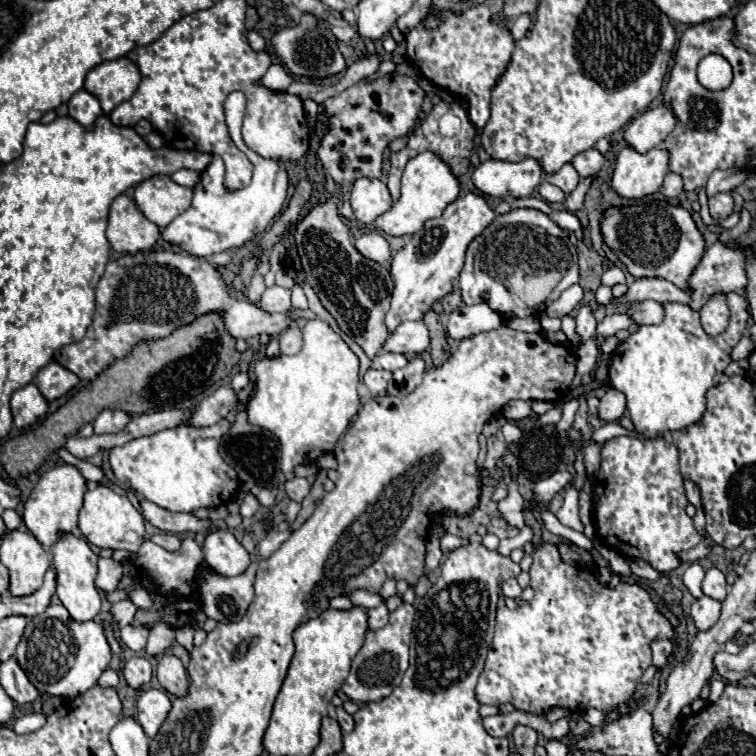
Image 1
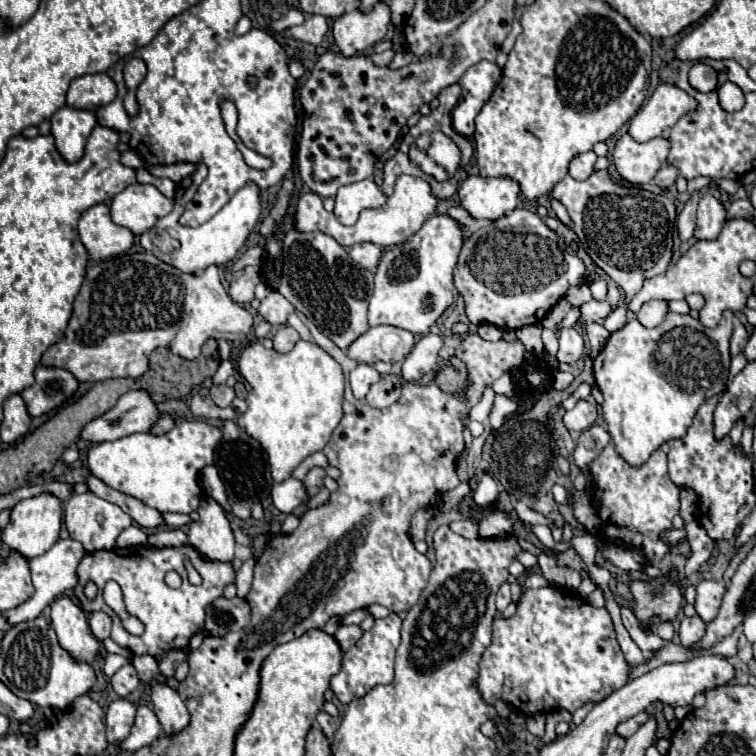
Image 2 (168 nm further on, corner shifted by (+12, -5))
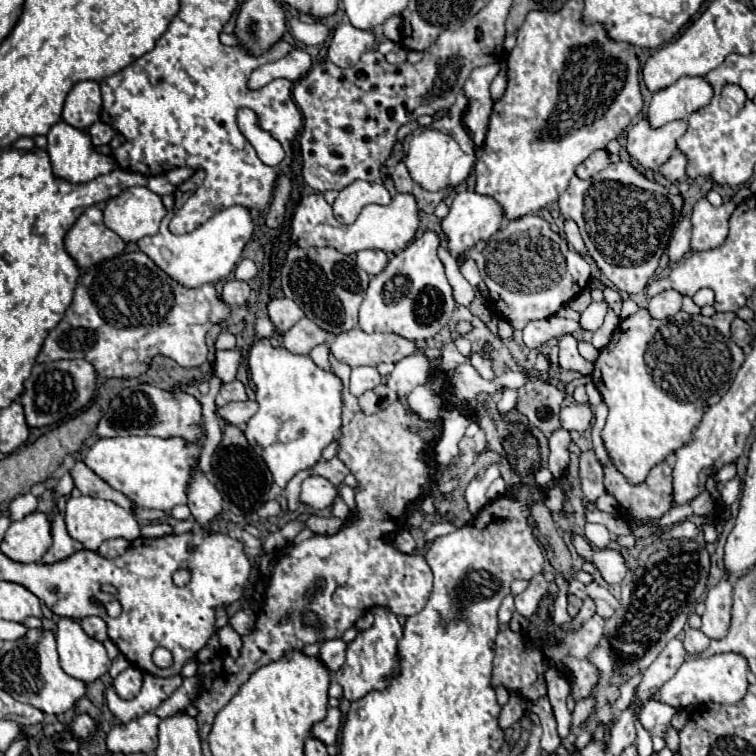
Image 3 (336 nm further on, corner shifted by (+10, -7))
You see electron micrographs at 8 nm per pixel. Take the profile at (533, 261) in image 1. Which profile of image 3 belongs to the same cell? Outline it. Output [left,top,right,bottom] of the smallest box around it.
[458,214,590,330]

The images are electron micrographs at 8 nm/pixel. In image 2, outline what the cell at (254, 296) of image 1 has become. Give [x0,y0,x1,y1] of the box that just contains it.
[230,266,260,304]

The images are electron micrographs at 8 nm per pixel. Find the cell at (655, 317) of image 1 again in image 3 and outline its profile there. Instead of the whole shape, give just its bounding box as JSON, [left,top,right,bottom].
[648,290,682,320]

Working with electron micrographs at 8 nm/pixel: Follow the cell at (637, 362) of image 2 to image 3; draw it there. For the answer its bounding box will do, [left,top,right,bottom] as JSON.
[592,308,744,482]

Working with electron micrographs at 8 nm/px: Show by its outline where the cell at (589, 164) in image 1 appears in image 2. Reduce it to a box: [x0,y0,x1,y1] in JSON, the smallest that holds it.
[570,152,596,180]

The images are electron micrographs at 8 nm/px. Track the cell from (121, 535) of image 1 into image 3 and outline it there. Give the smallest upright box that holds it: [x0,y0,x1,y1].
[66,496,140,550]

